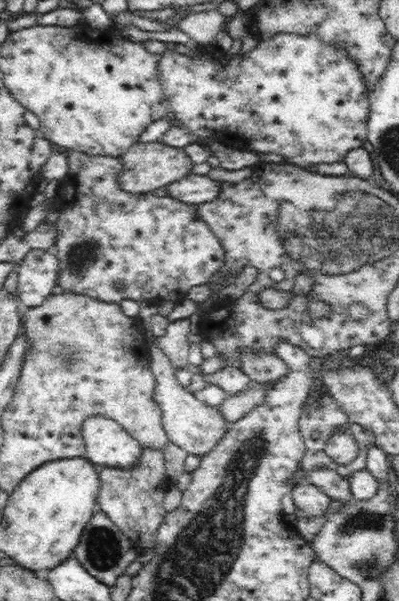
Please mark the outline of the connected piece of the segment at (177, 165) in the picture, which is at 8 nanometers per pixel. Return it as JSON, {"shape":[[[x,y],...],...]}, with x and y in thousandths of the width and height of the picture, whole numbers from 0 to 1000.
{"shape":[[[341,236],[301,260],[303,283],[293,288],[296,313],[321,323],[366,323],[436,304],[476,290],[486,271],[456,246],[421,245],[396,236]]]}

